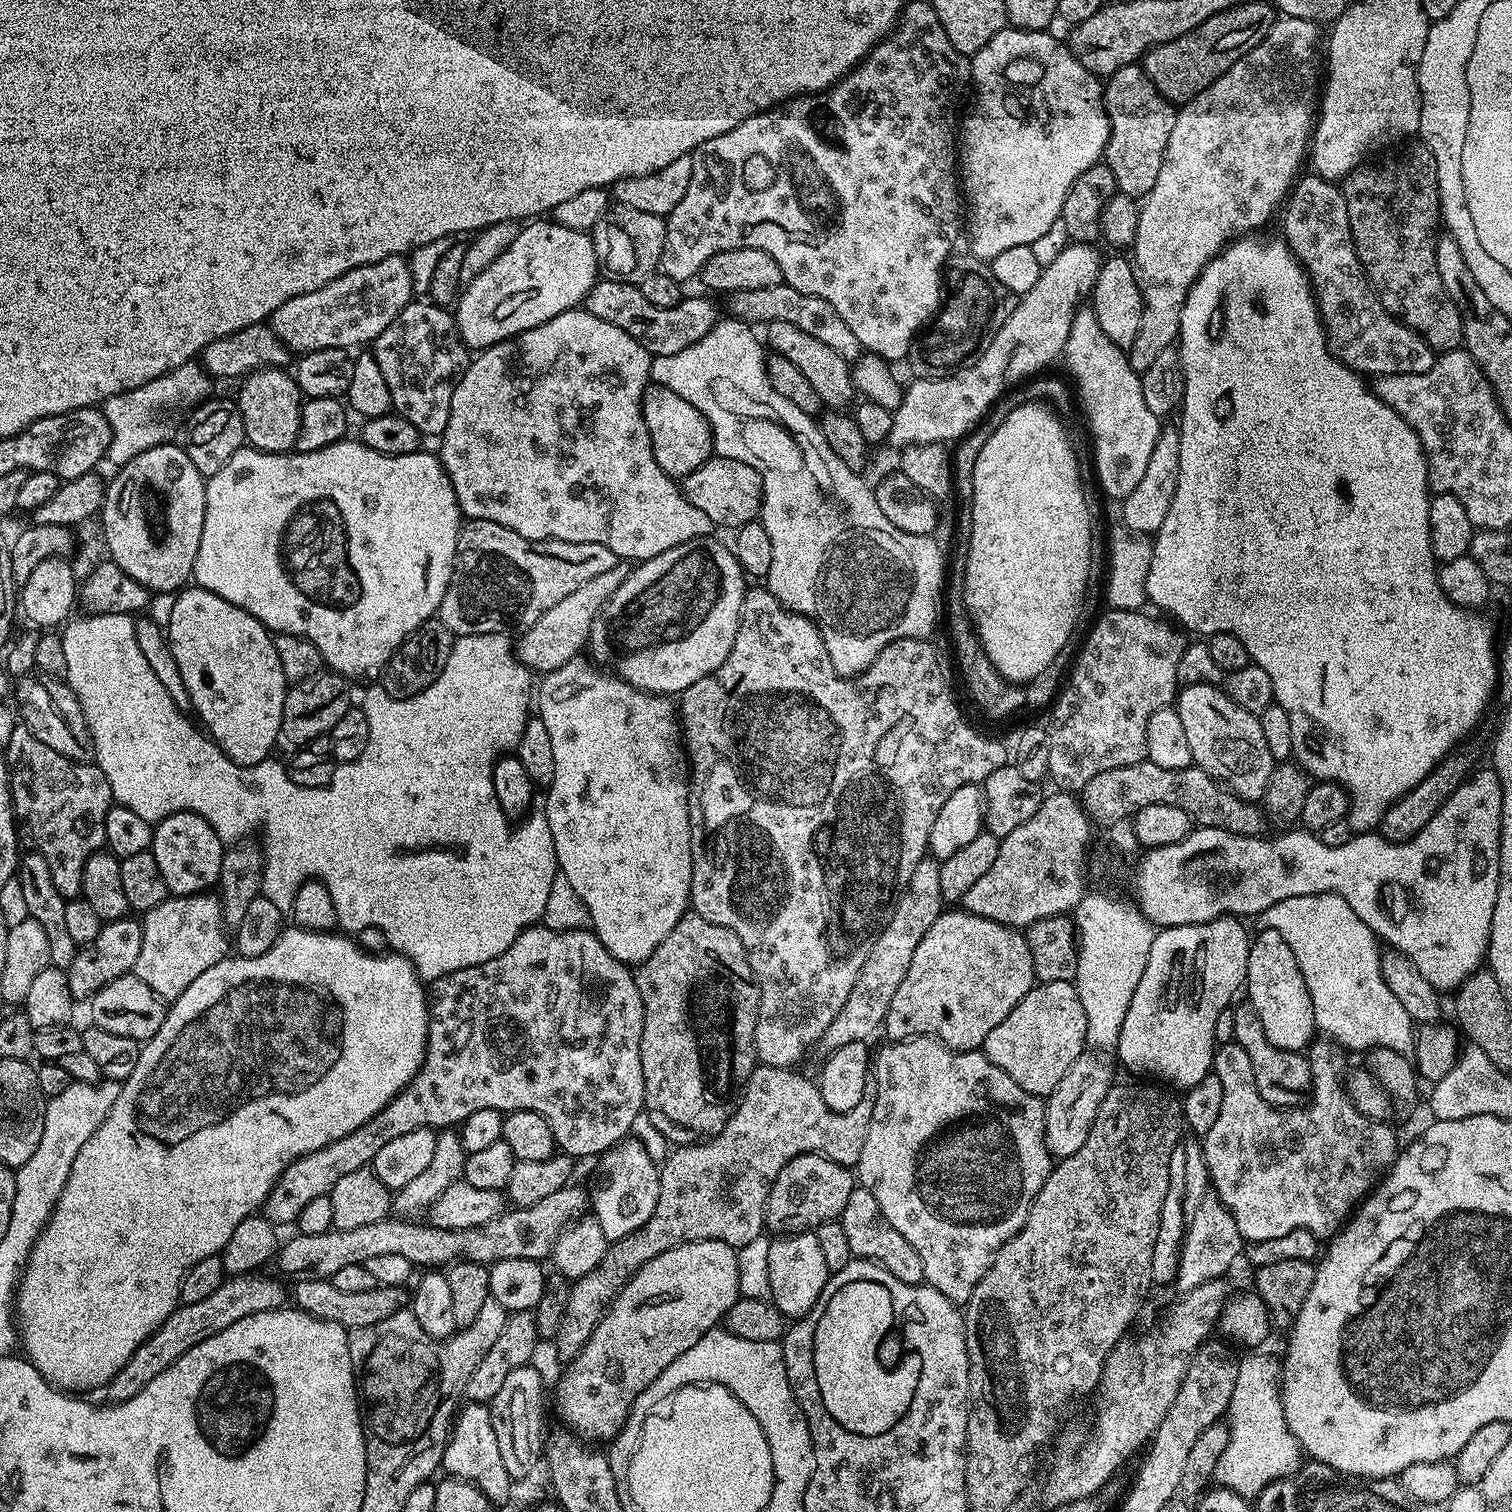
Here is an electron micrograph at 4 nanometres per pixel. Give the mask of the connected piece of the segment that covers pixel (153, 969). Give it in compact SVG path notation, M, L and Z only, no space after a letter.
M211 891L195 892L193 896L169 895L167 900L154 906L154 910L143 913L142 950L138 950L134 974L142 978L142 982L146 982L146 986L150 986L150 990L154 990L154 994L161 1000L171 1002L180 997L182 990L186 990L186 986L190 986L194 978L199 978L206 970L210 970L210 966L226 959L229 955L228 948L230 952L230 936L226 931L219 895Z

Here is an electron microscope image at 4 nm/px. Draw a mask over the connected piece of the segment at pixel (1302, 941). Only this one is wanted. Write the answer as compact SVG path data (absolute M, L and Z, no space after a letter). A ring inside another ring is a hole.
M1332 890L1286 898L1263 912L1262 924L1263 927L1278 930L1278 934L1290 942L1290 950L1294 950L1294 958L1298 958L1298 970L1302 970L1306 990L1310 990L1316 1027L1327 1039L1345 1050L1353 1048L1357 1054L1377 1047L1411 1053L1414 1022L1410 1014L1406 1014L1402 1002L1390 994L1390 986L1386 986L1380 965L1382 948L1376 933L1366 926L1362 918L1358 918L1358 914L1354 914L1346 898L1336 895Z

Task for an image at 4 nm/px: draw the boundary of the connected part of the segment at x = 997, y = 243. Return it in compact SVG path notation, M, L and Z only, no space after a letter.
M1006 26L982 50L978 50L970 60L970 80L976 83L976 105L972 108L972 113L968 117L963 117L958 128L958 160L962 165L962 192L966 197L966 240L968 236L967 251L975 256L977 260L990 262L1002 250L1010 250L1010 246L1026 246L1042 238L1050 226L1060 218L1062 202L1066 202L1066 194L1070 194L1070 186L1090 166L1101 163L1104 155L1104 147L1110 138L1111 122L1108 121L1107 110L1104 109L1104 90L1101 81L1082 62L1072 55L1071 51L1063 43L1060 44L1051 36L1051 31L1041 30L1038 32L1028 32L1025 28L1014 28Z

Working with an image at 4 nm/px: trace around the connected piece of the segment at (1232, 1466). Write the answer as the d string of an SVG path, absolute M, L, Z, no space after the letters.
M1252 1350L1239 1357L1238 1378L1234 1385L1233 1397L1230 1398L1226 1413L1226 1427L1229 1441L1217 1460L1214 1480L1221 1488L1229 1488L1245 1498L1255 1498L1266 1485L1284 1476L1292 1476L1301 1471L1300 1456L1302 1449L1294 1434L1288 1429L1284 1417L1284 1403L1280 1400L1280 1378L1282 1364L1265 1350Z

